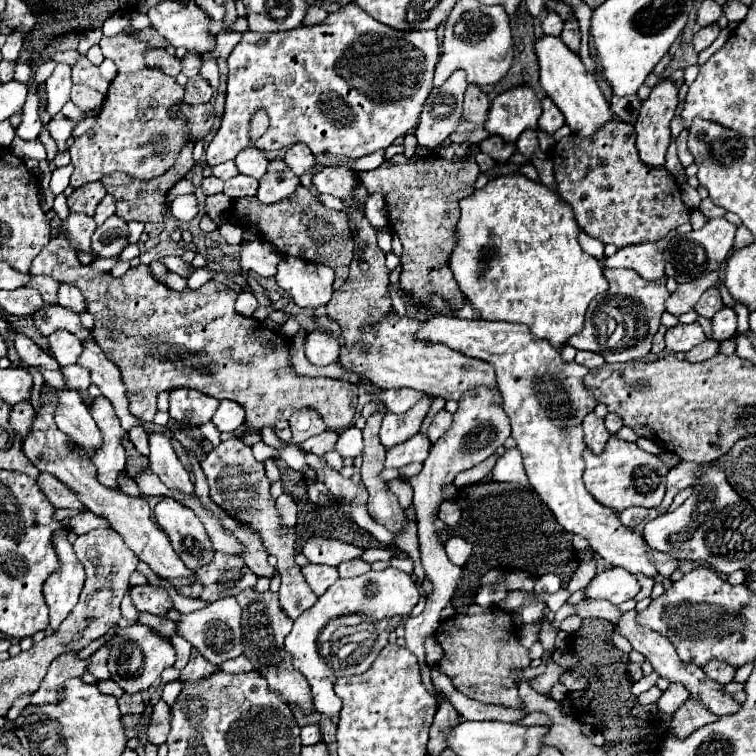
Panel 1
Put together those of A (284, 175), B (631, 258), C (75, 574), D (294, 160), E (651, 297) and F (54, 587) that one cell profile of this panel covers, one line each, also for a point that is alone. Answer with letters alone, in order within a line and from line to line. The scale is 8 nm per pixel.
A
B
C F
D
E

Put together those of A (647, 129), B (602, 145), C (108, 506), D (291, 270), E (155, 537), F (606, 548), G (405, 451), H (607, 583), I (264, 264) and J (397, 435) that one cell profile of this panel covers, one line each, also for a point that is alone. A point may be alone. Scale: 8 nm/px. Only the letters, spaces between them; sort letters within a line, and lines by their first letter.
A
B
C E
D
F
G
H
I
J

